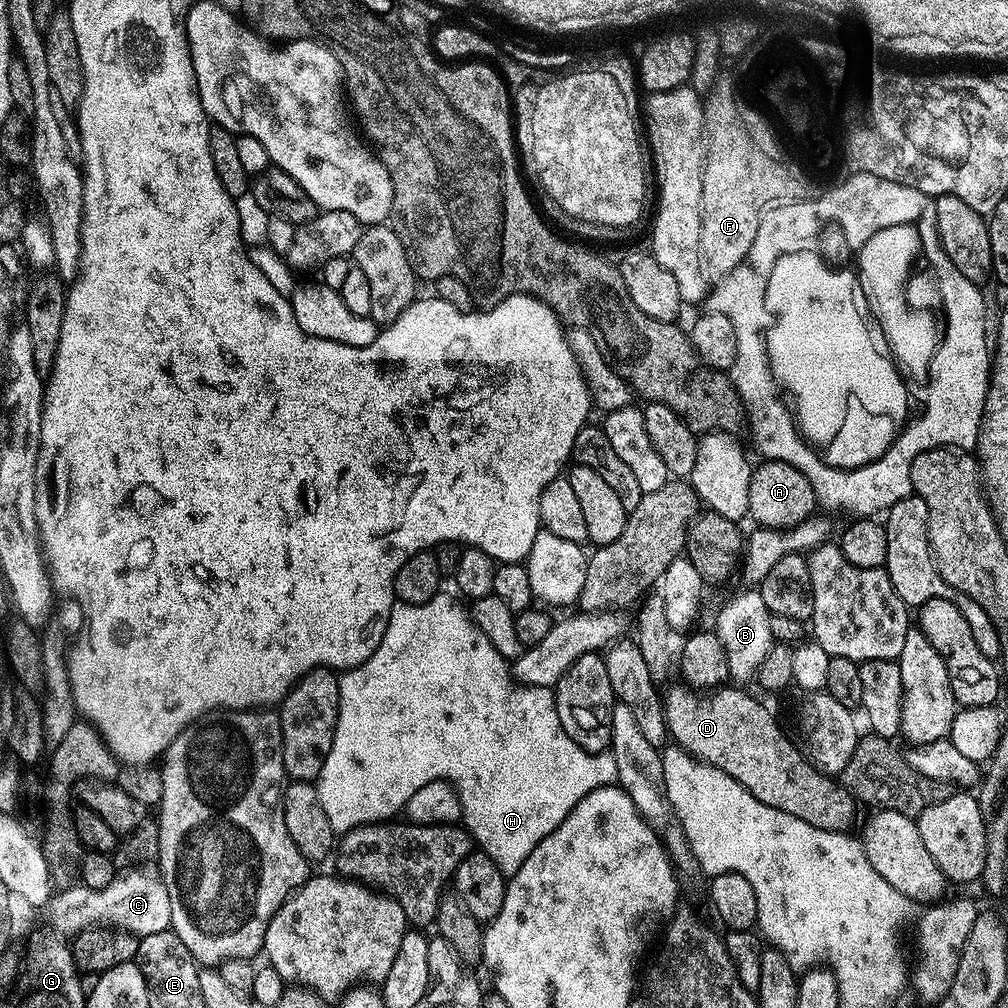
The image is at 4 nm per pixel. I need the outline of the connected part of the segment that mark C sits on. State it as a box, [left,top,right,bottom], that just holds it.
[44,868,171,938]

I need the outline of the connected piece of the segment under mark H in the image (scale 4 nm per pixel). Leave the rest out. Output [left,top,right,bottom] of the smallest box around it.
[314,594,617,878]

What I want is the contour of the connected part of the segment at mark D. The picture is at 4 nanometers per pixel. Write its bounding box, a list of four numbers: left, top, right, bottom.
[664,686,858,833]

